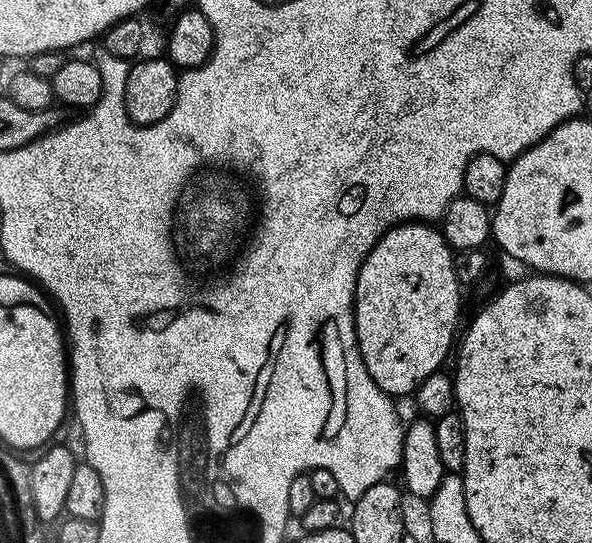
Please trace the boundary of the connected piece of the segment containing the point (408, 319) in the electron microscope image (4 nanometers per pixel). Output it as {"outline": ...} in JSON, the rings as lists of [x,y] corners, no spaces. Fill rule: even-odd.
{"outline":[[[414,221],[390,229],[370,249],[359,269],[353,294],[353,328],[357,334],[357,348],[367,373],[371,373],[371,381],[375,381],[377,388],[390,397],[412,396],[417,386],[427,381],[427,377],[442,370],[441,362],[448,355],[450,358],[454,350],[463,294],[461,282],[455,277],[454,254],[436,226]]]}

